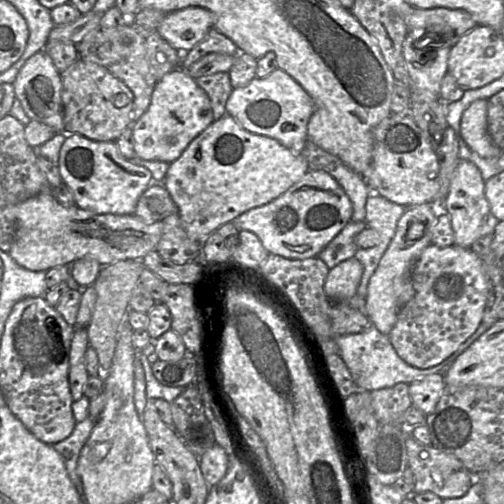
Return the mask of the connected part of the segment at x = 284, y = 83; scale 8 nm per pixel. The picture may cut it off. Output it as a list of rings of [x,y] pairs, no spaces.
[[[279,68],[264,79],[256,77],[248,85],[233,89],[226,104],[226,114],[235,118],[248,132],[273,138],[294,153],[303,154],[308,143],[308,122],[313,113],[312,98],[296,80]]]

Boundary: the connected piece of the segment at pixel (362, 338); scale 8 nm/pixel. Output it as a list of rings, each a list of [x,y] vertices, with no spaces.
[[[481,322],[477,330],[453,354],[438,365],[426,369],[415,368],[402,360],[391,345],[388,336],[380,333],[372,325],[360,333],[338,336],[334,341],[338,347],[338,355],[347,366],[357,388],[359,390],[372,391],[392,387],[398,383],[410,384],[428,375],[439,373],[450,366],[487,329],[487,324]]]

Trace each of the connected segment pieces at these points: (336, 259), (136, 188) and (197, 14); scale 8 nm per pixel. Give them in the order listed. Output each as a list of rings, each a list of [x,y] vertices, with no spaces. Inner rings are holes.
[[[350,221],[317,257],[321,259],[329,269],[354,257],[358,250],[358,247],[354,243],[354,238],[367,227],[364,221]]]
[[[82,135],[67,136],[57,164],[63,183],[72,191],[75,205],[96,214],[133,215],[139,198],[151,185],[151,172],[125,159],[115,141],[93,141]]]
[[[187,7],[167,14],[157,32],[178,52],[188,52],[214,28],[213,14],[201,7]]]

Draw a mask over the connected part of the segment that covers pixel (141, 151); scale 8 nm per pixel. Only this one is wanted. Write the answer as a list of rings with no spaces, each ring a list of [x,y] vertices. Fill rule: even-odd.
[[[175,69],[157,81],[148,109],[131,125],[134,152],[143,160],[171,164],[214,121],[207,93],[185,70]]]

